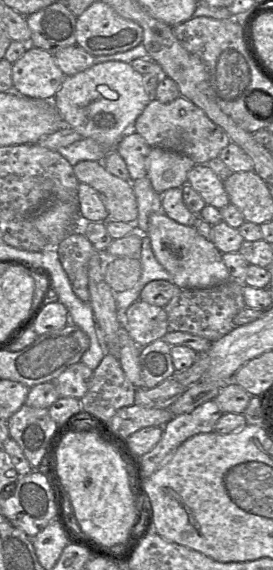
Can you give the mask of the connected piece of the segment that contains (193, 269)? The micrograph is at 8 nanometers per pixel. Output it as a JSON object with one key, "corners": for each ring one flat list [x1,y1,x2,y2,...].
{"corners":[[154,213,149,218,147,234,157,261,173,277,173,283,179,289,207,289,229,282,231,276,222,260,222,253,209,240,201,236,193,226,182,225,165,213]]}

